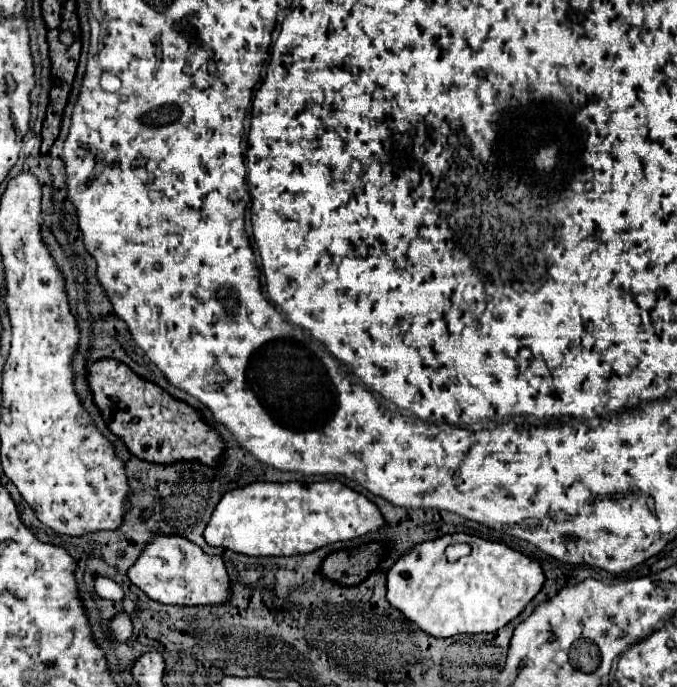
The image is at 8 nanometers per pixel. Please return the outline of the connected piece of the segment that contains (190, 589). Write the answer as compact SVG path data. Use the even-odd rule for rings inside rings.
M160 533L144 545L144 553L136 559L132 569L128 569L130 581L142 589L150 599L166 605L208 605L222 603L230 591L230 577L226 573L220 555L206 555L196 543L188 543L186 537ZM186 577L190 579L186 585Z

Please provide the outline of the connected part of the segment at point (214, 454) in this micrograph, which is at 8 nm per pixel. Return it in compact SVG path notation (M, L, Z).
M116 359L88 361L86 379L92 399L100 409L102 419L108 423L108 429L122 439L132 455L150 463L200 461L216 467L224 443L220 435L202 421L202 415L184 401L178 401L158 385L140 379L128 365Z

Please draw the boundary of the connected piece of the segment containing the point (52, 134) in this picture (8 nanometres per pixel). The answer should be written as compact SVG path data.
M48 111L48 119L42 123L42 147L40 147L40 151L42 151L44 155L50 151L52 143L54 143L56 137L58 137L60 119L62 119L62 115L50 115L50 111Z

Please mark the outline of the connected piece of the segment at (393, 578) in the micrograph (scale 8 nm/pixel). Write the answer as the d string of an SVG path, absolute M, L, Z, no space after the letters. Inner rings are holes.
M454 533L418 543L400 555L386 573L386 599L428 635L452 637L458 633L498 631L524 611L542 585L544 575L538 561L502 543ZM448 543L468 543L472 553L458 561L448 561L444 555Z

